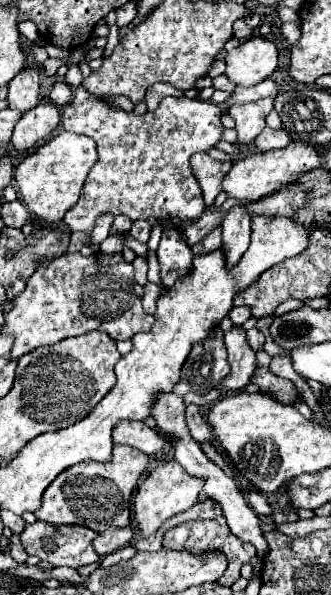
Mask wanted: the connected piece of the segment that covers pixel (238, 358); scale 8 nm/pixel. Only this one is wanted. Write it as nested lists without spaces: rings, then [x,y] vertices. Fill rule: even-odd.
[[[232,325],[230,331],[224,331],[224,343],[228,349],[230,373],[220,381],[218,387],[224,391],[238,391],[250,381],[254,369],[254,351],[248,345],[246,329],[240,325]]]

